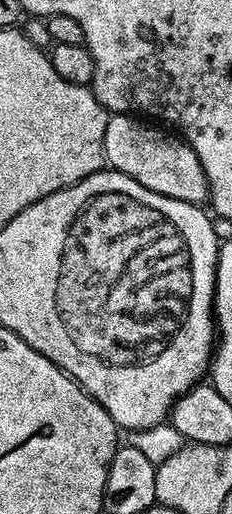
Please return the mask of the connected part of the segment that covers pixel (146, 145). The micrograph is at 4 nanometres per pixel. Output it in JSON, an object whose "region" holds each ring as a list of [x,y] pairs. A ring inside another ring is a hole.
{"region":[[[113,114],[108,131],[104,131],[106,165],[128,175],[128,179],[136,179],[136,183],[148,187],[148,191],[156,191],[156,195],[168,195],[168,199],[202,205],[208,197],[208,183],[196,153],[181,136],[162,129],[138,115]]]}

